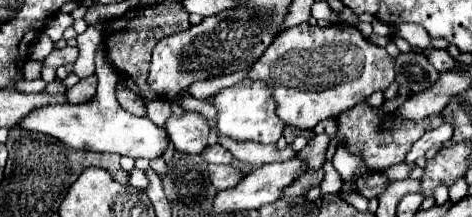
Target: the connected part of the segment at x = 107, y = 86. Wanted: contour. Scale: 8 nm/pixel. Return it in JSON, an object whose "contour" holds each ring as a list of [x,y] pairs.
{"contour":[[[103,46],[97,52],[95,64],[97,64],[97,78],[99,86],[95,96],[85,104],[57,104],[57,106],[43,106],[39,110],[33,110],[19,122],[23,130],[49,134],[73,148],[93,150],[93,152],[117,152],[121,156],[131,158],[161,158],[169,146],[169,136],[165,128],[153,124],[147,116],[133,116],[131,112],[123,110],[115,96],[115,86],[119,84],[119,74],[111,68],[107,58],[103,56]]]}

